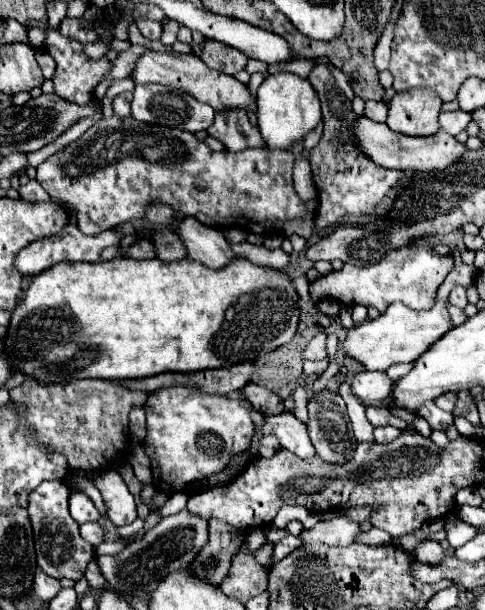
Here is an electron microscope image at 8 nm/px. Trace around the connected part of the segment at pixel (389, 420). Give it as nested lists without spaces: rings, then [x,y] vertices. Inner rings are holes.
[[[368,406],[368,408],[366,408],[366,416],[368,416],[368,420],[370,420],[372,426],[392,424],[392,426],[398,428],[398,430],[406,430],[406,428],[408,428],[408,424],[406,424],[404,420],[400,420],[400,418],[394,416],[394,414],[390,414],[384,406]]]

